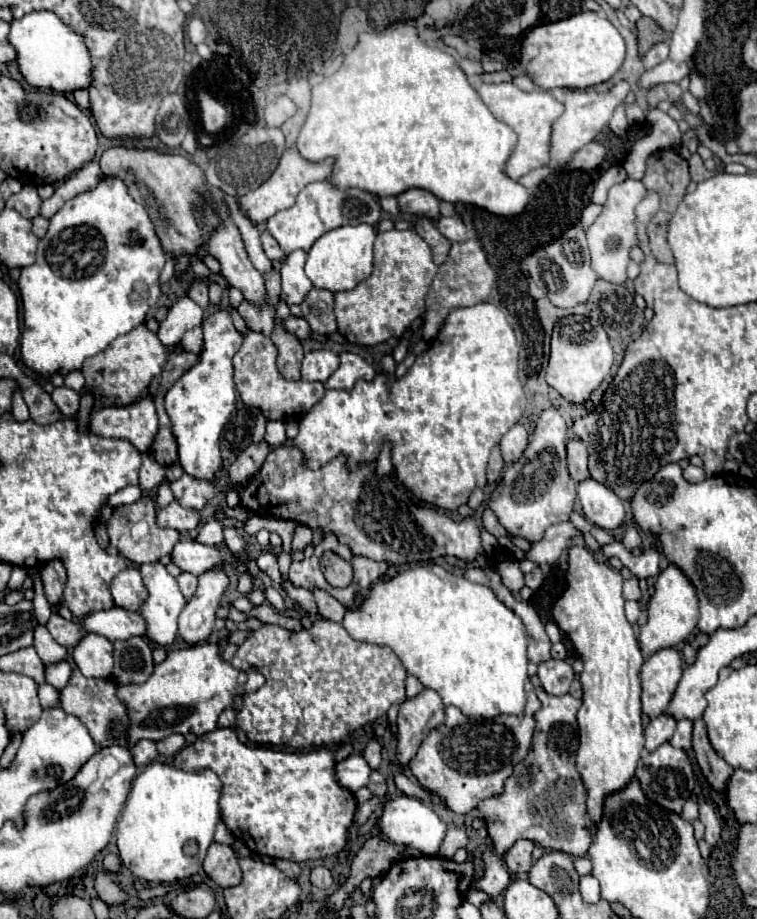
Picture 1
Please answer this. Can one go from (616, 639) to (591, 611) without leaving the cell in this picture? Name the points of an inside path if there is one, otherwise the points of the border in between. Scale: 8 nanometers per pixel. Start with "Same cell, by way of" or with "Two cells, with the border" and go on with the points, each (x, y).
Same cell, by way of (620, 634)

